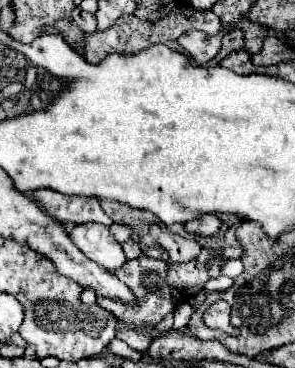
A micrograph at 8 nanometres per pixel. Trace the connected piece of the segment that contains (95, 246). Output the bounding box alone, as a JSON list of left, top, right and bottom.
[69,224,125,270]

